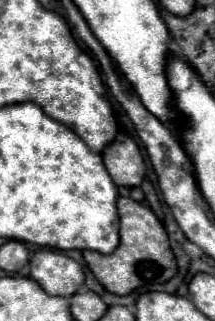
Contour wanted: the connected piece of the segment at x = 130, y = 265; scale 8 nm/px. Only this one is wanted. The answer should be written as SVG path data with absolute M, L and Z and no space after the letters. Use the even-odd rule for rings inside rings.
M119 196L117 212L119 212L119 224L121 224L119 246L111 254L83 250L83 258L85 258L87 266L91 268L91 272L95 274L95 278L109 292L121 294L121 296L133 292L139 286L145 286L151 282L163 284L169 278L173 278L177 274L177 262L175 262L175 256L169 248L167 232L165 232L163 224L157 220L157 216L151 212L151 208L131 200L127 196Z

